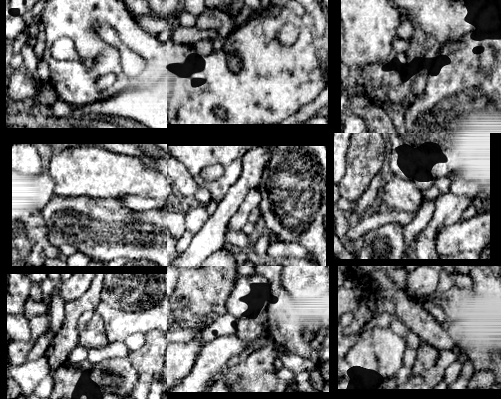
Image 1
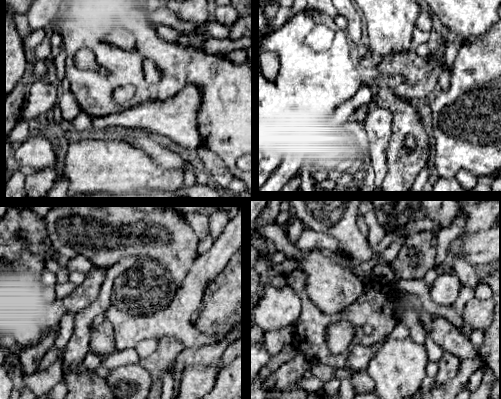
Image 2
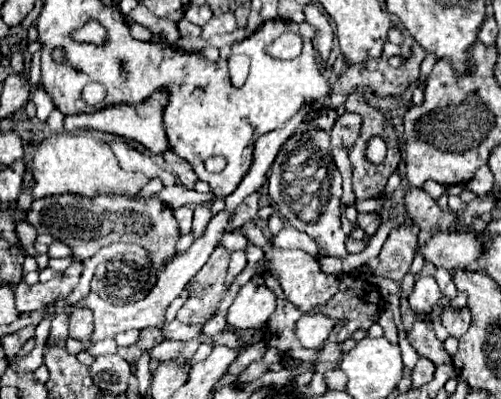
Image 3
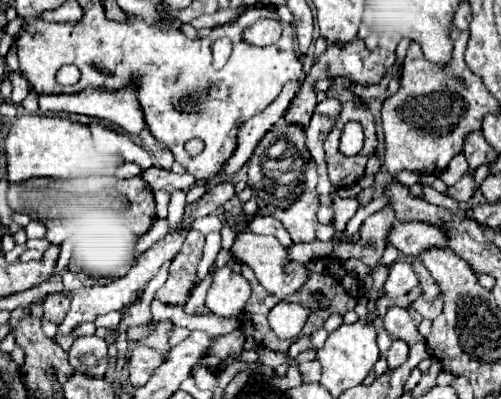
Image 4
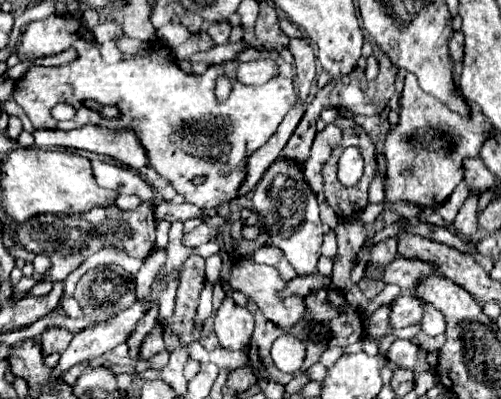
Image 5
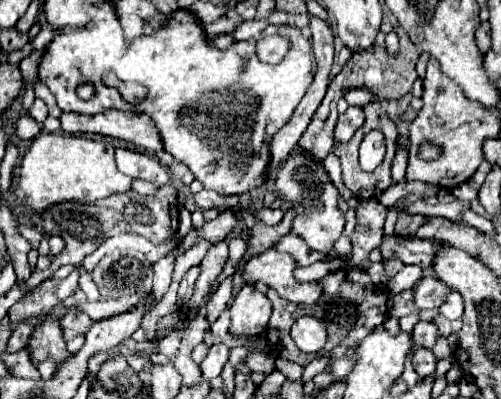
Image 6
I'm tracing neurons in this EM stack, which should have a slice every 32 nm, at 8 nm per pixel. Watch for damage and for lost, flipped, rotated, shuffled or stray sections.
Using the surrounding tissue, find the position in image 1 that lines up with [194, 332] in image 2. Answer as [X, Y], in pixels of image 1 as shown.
[172, 314]

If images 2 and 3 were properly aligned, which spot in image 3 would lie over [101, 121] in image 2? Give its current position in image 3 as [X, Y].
[75, 119]

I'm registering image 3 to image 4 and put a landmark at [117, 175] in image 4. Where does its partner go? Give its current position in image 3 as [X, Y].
[139, 195]

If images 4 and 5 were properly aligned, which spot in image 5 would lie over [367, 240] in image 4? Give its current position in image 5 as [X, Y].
[370, 274]

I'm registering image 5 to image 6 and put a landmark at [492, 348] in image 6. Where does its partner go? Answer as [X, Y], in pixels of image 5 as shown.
[474, 364]

